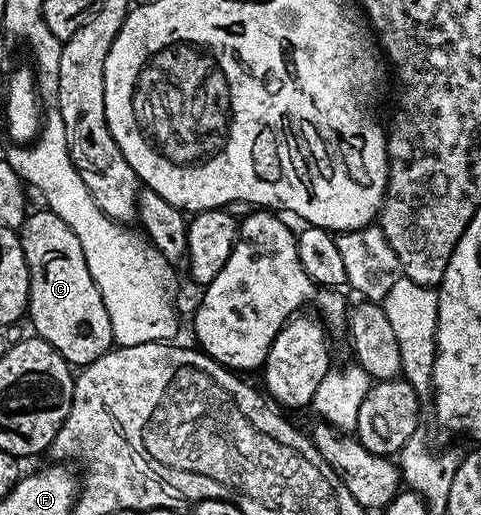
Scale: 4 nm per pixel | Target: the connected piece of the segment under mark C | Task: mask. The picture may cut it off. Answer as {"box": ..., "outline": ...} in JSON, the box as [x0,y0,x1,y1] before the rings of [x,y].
{"box":[17,209,113,369],"outline":[[[40,209],[28,214],[17,234],[31,274],[27,311],[35,326],[34,334],[53,345],[67,363],[79,369],[88,367],[97,357],[112,350],[113,340],[105,301],[101,301],[93,273],[85,265],[85,253],[81,241],[77,241],[77,233],[57,213]]]}

